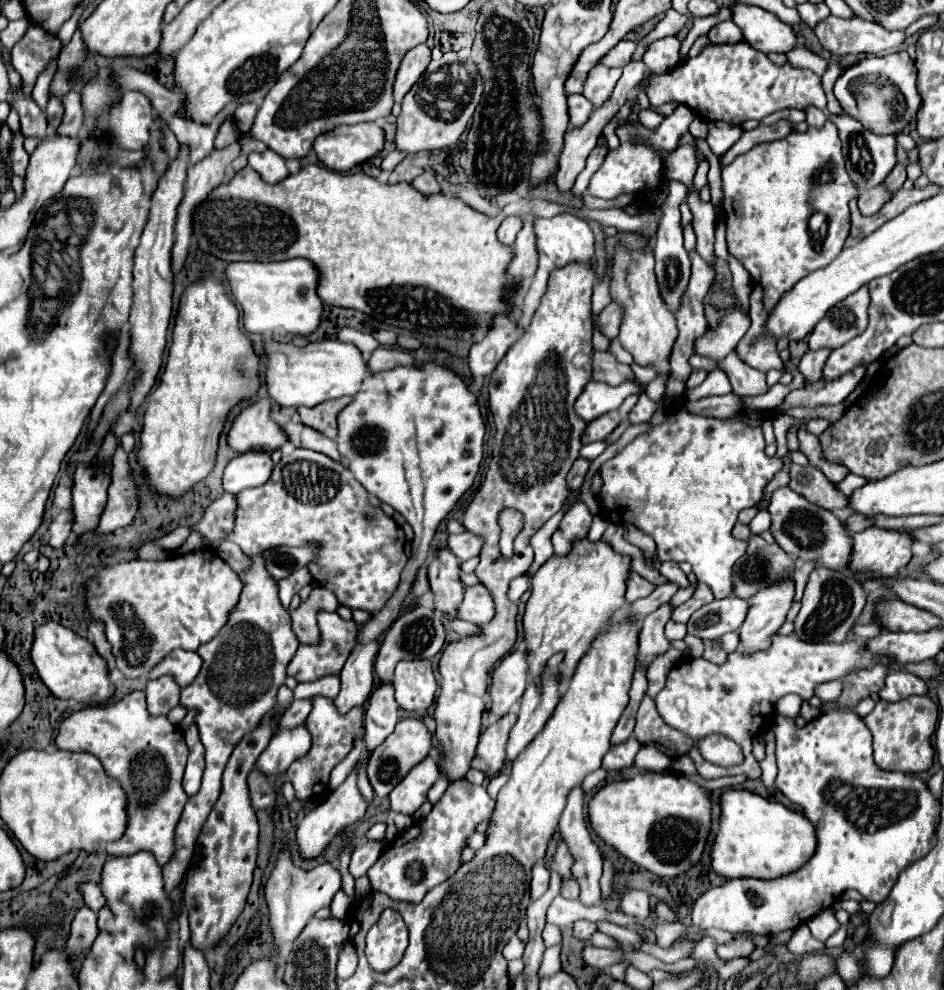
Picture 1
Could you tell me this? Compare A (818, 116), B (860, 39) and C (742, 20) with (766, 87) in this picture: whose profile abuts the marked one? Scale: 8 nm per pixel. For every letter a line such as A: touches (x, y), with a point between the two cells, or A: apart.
A: touches (815, 106)
B: apart
C: touches (754, 47)

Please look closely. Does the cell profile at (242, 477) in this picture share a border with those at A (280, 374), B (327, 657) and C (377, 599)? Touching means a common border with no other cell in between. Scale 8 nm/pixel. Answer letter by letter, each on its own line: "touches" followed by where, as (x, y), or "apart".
A: apart
B: apart
C: touches (259, 485)

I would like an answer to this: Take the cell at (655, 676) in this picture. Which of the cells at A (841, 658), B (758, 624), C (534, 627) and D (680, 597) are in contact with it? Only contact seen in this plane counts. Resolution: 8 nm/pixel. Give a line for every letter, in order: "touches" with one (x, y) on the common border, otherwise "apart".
A: touches (668, 674)
B: apart
C: apart
D: apart

